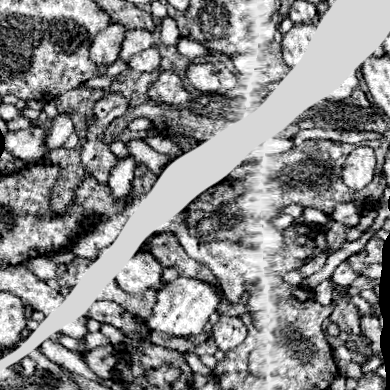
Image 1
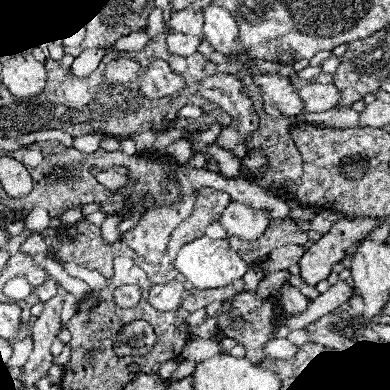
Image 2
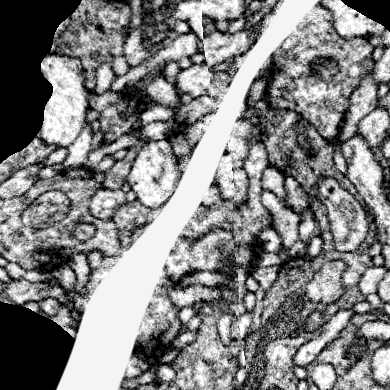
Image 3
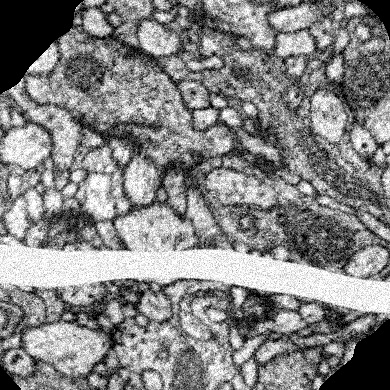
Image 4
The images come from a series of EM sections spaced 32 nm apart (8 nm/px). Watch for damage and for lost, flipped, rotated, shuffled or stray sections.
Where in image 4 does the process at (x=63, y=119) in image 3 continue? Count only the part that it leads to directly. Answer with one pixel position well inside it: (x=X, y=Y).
(x=72, y=349)

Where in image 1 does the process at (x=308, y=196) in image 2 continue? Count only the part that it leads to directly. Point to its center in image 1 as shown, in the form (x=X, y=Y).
(x=10, y=218)

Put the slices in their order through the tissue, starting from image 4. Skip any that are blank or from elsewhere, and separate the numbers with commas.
4, 1, 2, 3

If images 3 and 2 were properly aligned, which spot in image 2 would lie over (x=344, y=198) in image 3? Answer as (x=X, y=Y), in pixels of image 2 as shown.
(x=246, y=103)

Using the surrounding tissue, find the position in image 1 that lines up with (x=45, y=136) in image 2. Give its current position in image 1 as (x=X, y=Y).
(x=318, y=135)

